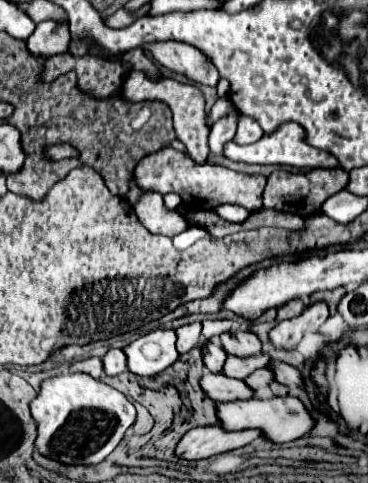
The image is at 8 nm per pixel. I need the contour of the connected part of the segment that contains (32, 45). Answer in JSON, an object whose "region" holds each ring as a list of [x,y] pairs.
{"region":[[[46,20],[36,26],[36,30],[28,38],[28,50],[32,54],[60,54],[66,52],[70,44],[70,30],[66,22]]]}

